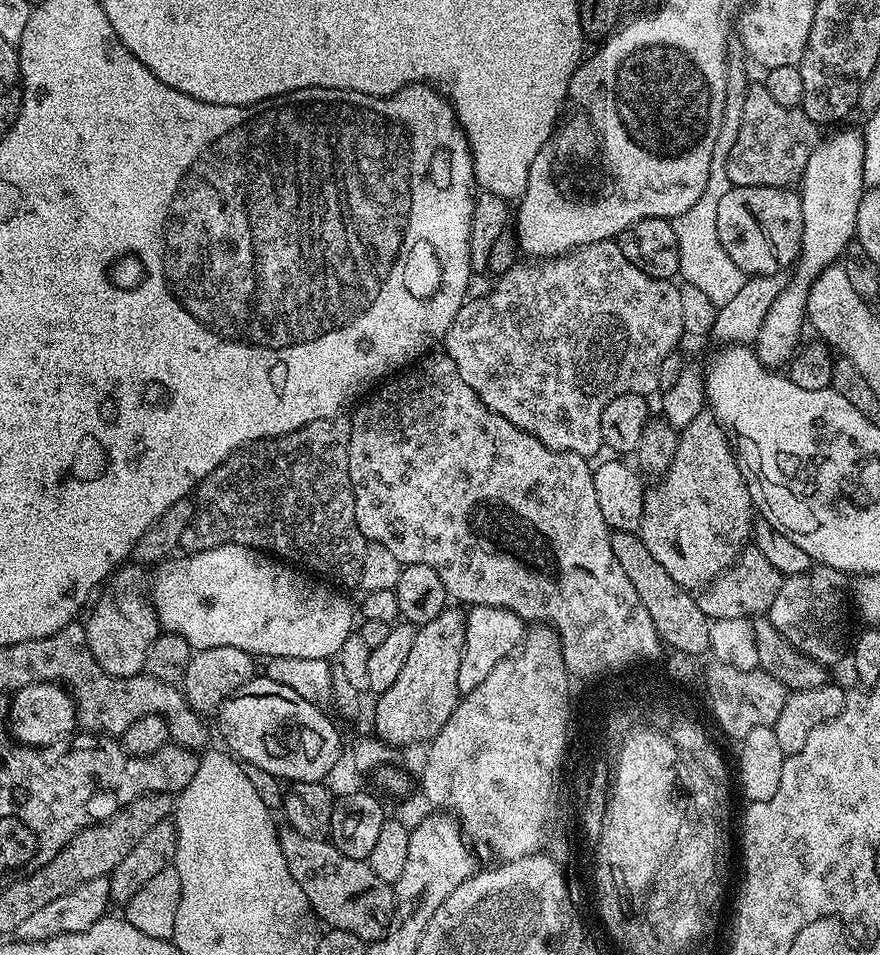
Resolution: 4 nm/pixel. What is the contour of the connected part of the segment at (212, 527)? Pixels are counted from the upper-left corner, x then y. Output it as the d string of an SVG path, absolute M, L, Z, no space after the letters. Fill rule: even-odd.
M337 414L330 418L315 420L306 426L302 426L298 430L287 432L281 436L272 436L268 440L255 440L253 444L248 444L244 448L240 448L232 453L230 458L226 458L226 462L222 462L218 465L218 467L195 489L194 503L196 505L196 513L190 522L190 526L186 526L186 530L182 534L180 548L183 549L185 553L189 553L201 552L202 550L214 550L214 546L241 544L247 548L259 548L261 552L269 553L285 562L291 562L293 565L307 570L317 577L327 578L329 581L337 580L337 582L332 581L337 585L355 585L362 574L362 554L366 554L366 546L369 541L364 539L362 530L358 530L358 522L354 518L354 490L350 482L351 429L351 419L349 419L347 415Z

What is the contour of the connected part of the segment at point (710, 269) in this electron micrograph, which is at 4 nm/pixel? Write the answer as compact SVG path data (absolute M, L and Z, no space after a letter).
M714 162L710 166L710 178L706 182L706 190L702 190L702 196L694 202L694 206L690 206L690 210L686 210L674 220L683 283L698 286L698 289L710 298L710 302L717 306L735 298L746 279L744 272L734 266L730 254L722 250L722 242L718 242L718 202L729 186L726 170Z

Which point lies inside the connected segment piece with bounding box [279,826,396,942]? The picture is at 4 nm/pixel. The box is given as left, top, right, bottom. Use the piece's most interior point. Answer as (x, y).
(345, 892)

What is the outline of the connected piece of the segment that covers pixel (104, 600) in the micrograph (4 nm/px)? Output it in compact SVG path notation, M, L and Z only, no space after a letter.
M135 562L125 563L117 568L110 577L110 584L113 584L113 588L105 587L95 597L96 605L94 605L94 600L91 605L92 613L89 614L84 624L90 652L94 654L94 658L98 658L98 664L108 674L141 675L144 672L146 650L150 650L150 642L154 642L154 638L158 638L162 633L160 620L156 617L156 608L151 599L145 593L143 596L136 589L142 587L143 584L145 587L144 572L145 569Z

